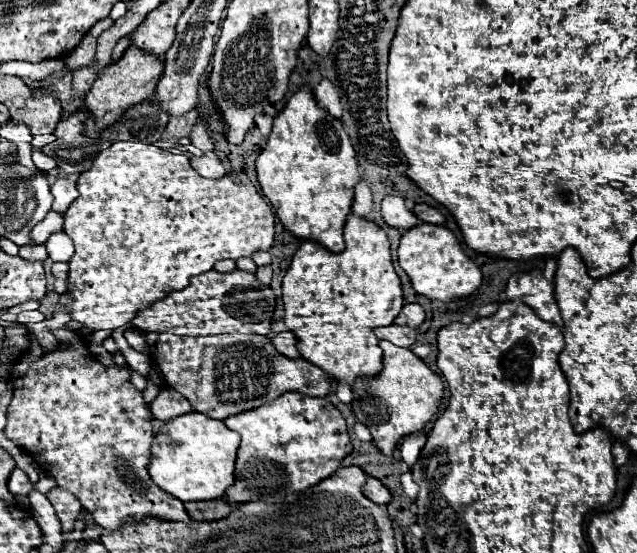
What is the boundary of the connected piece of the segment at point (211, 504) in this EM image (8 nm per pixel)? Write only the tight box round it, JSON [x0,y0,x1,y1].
[185,499,233,521]

